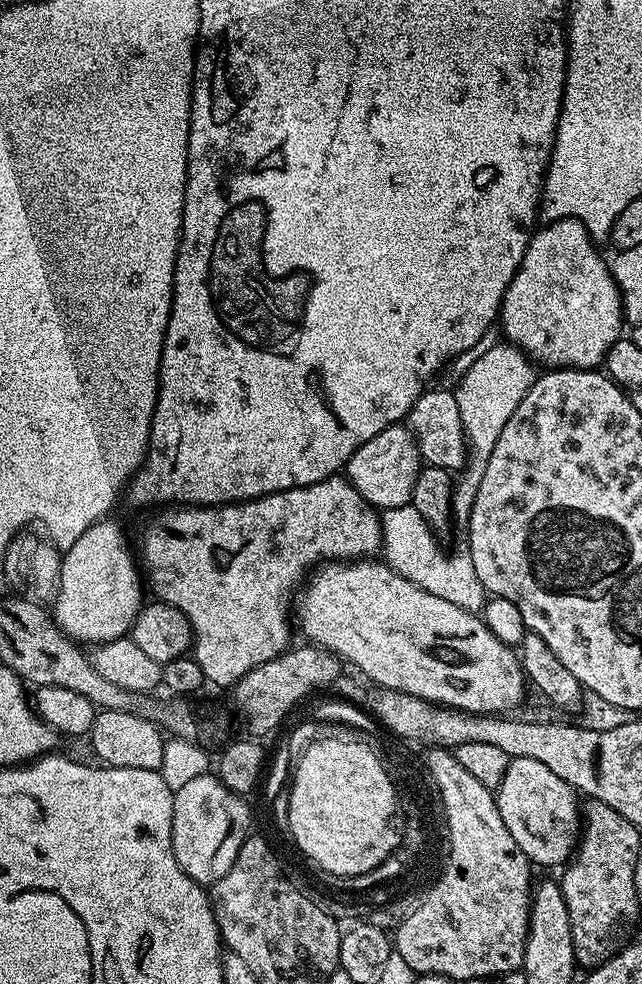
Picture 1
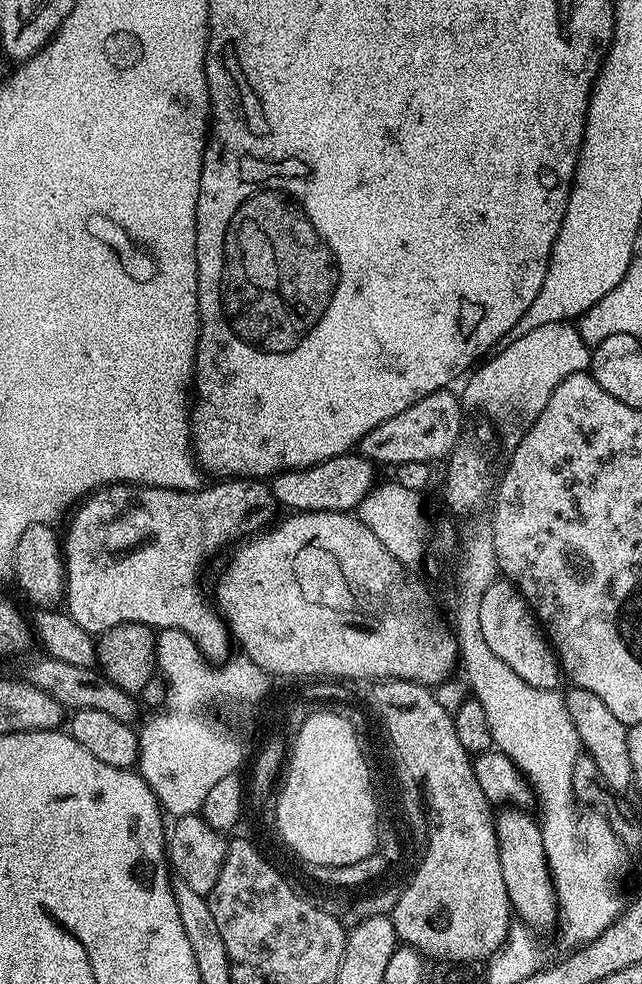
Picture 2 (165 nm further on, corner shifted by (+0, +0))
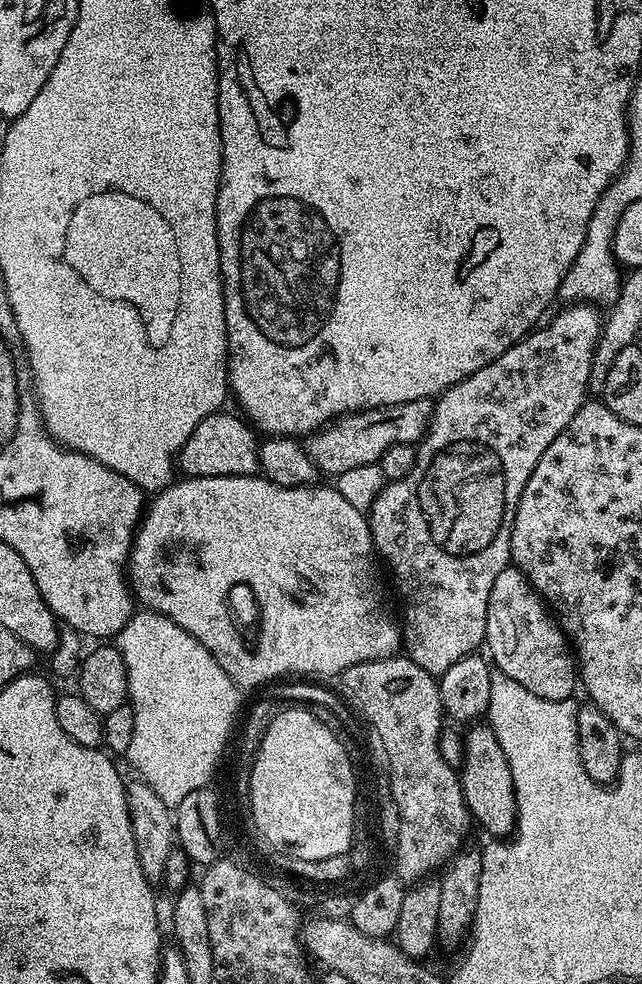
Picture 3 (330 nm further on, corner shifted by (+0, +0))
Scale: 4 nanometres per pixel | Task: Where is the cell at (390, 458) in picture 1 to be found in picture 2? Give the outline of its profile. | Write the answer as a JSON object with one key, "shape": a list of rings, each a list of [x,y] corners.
{"shape":[[[359,454],[335,456],[309,468],[295,468],[271,477],[272,496],[281,509],[297,512],[352,512],[374,487],[377,469],[373,461]]]}

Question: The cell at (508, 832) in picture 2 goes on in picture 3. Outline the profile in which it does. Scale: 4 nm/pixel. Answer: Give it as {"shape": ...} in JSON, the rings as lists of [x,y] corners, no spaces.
{"shape":[[[476,722],[469,728],[472,729],[463,733],[464,760],[458,768],[468,815],[489,832],[489,837],[511,837],[516,831],[516,791],[510,762],[506,762],[506,754],[502,754],[502,746],[491,724]]]}

